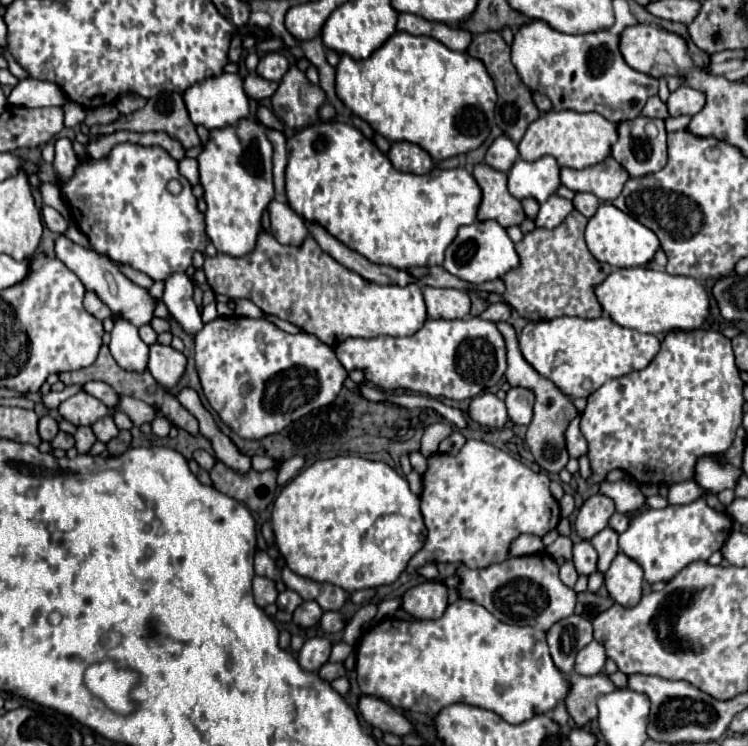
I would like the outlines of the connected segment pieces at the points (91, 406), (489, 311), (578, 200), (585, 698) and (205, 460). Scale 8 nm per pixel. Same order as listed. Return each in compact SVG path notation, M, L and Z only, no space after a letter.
M77 393L59 405L59 415L73 425L93 425L97 419L105 417L109 407L87 393Z
M495 303L491 307L487 307L481 315L481 319L489 319L489 321L507 321L509 319L509 307L505 303Z
M577 193L573 199L573 205L581 215L591 217L599 205L599 199L593 193Z
M605 673L583 677L583 675L571 675L571 695L567 697L567 711L573 717L573 721L583 727L589 721L597 717L597 699L599 695L615 691L615 685L609 681Z
M195 451L195 453L193 453L193 459L199 463L199 467L203 467L203 469L207 469L207 471L211 471L211 467L215 465L215 457L209 455L207 451Z

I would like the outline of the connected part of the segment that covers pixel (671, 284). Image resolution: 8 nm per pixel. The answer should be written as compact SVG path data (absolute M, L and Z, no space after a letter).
M613 269L613 273L595 287L595 295L603 311L617 325L635 329L639 333L657 335L673 329L699 329L709 313L709 297L701 283L691 277L669 275L667 271L659 269Z

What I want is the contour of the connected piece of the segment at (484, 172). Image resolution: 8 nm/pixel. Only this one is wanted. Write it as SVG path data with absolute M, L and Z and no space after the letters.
M477 163L473 167L473 177L483 191L483 201L479 205L477 219L493 219L503 227L519 225L525 219L521 201L507 191L507 175L495 171L487 163Z

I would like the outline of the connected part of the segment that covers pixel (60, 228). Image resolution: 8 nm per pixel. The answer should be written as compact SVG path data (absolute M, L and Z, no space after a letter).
M45 207L45 209L41 211L41 215L43 215L43 223L45 223L51 231L55 231L55 233L67 233L67 229L75 225L73 219L63 217L63 215L61 215L57 209L53 209L53 207Z

